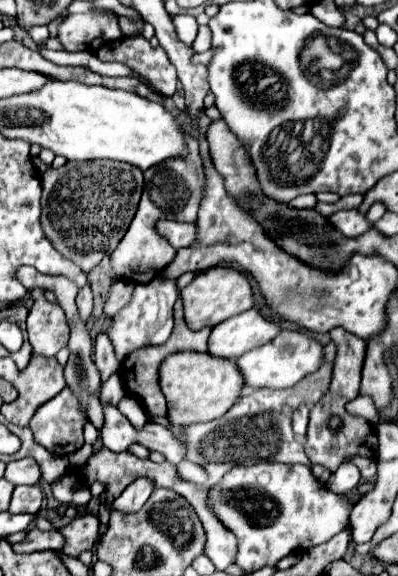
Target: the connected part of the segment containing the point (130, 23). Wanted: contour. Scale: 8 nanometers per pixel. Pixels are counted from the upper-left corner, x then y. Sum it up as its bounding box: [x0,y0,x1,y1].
[119,16,143,36]

